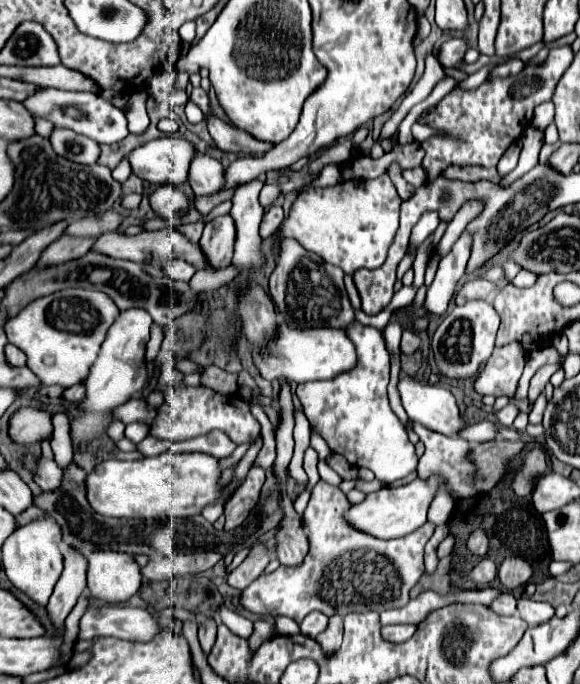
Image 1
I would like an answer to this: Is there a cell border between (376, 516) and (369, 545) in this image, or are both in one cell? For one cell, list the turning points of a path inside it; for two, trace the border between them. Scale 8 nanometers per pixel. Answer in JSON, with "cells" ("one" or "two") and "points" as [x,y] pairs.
{"cells":"two","points":[[352,505],[351,509],[346,513],[347,522],[350,522],[355,528],[371,534],[371,536],[390,540],[402,538],[413,532]]}

